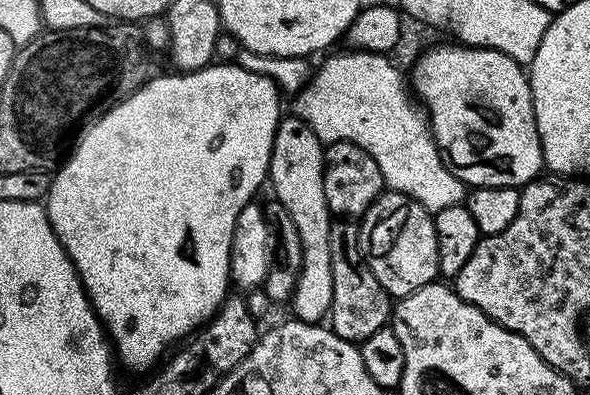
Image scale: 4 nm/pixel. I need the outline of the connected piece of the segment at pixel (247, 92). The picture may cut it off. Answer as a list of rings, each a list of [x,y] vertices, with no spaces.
[[[216,61],[203,67],[201,71],[185,71],[180,78],[184,79],[175,79],[172,75],[149,78],[134,94],[126,96],[120,103],[115,103],[101,119],[88,124],[83,134],[75,140],[62,166],[52,175],[46,200],[50,225],[58,241],[66,249],[70,261],[75,265],[84,291],[106,328],[115,358],[119,362],[121,359],[130,370],[144,371],[143,373],[151,372],[177,344],[201,330],[228,298],[234,225],[238,221],[240,210],[257,198],[256,190],[260,186],[265,186],[274,133],[282,118],[282,92],[276,82],[264,74],[251,74],[235,62]]]

